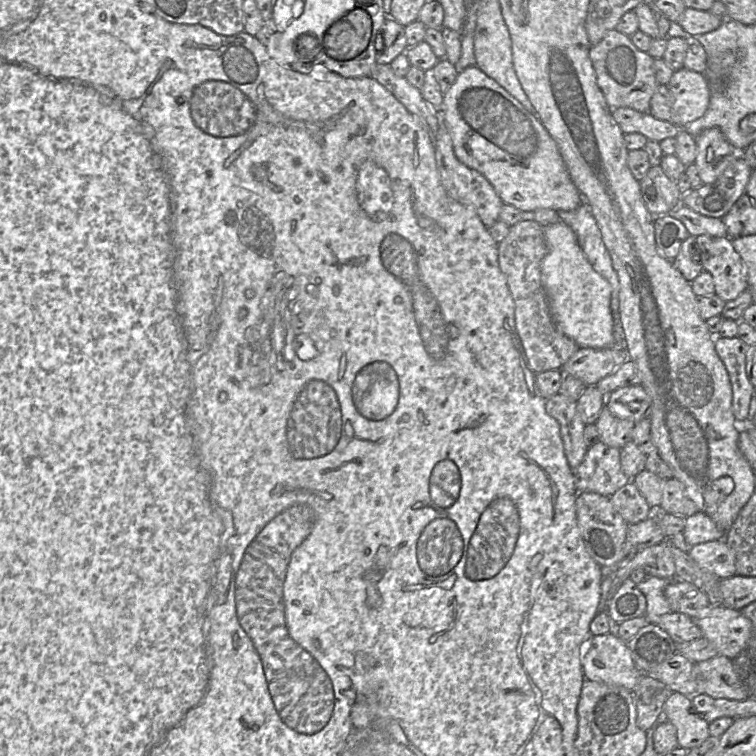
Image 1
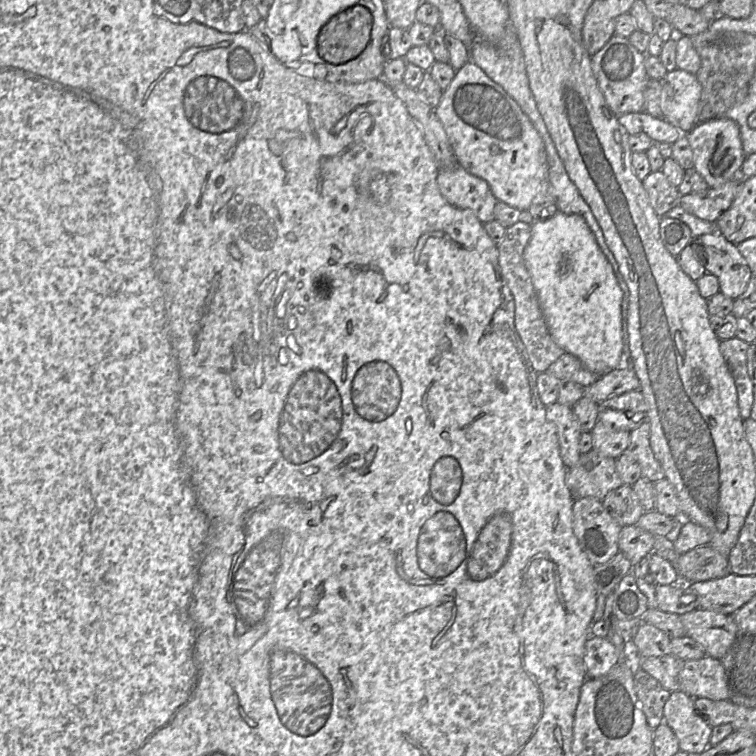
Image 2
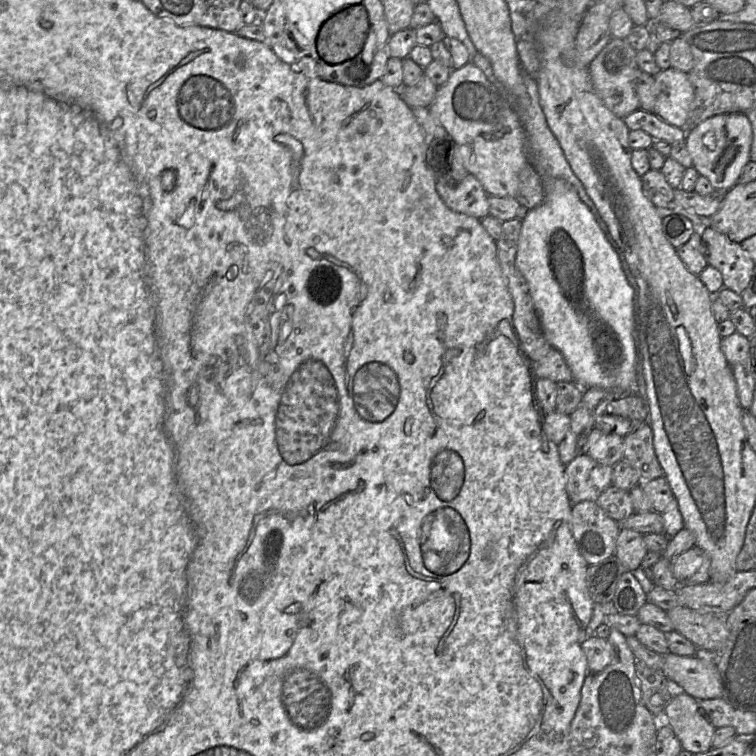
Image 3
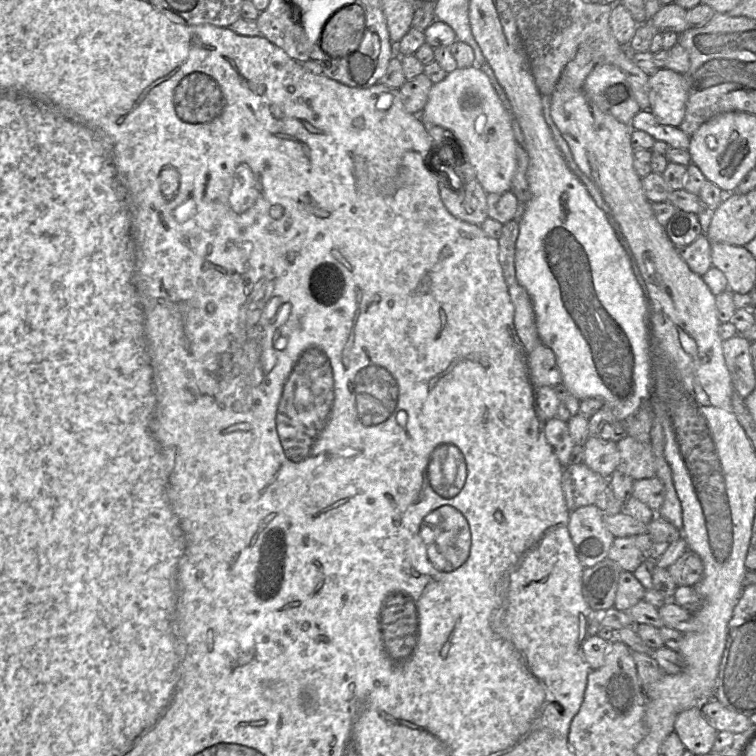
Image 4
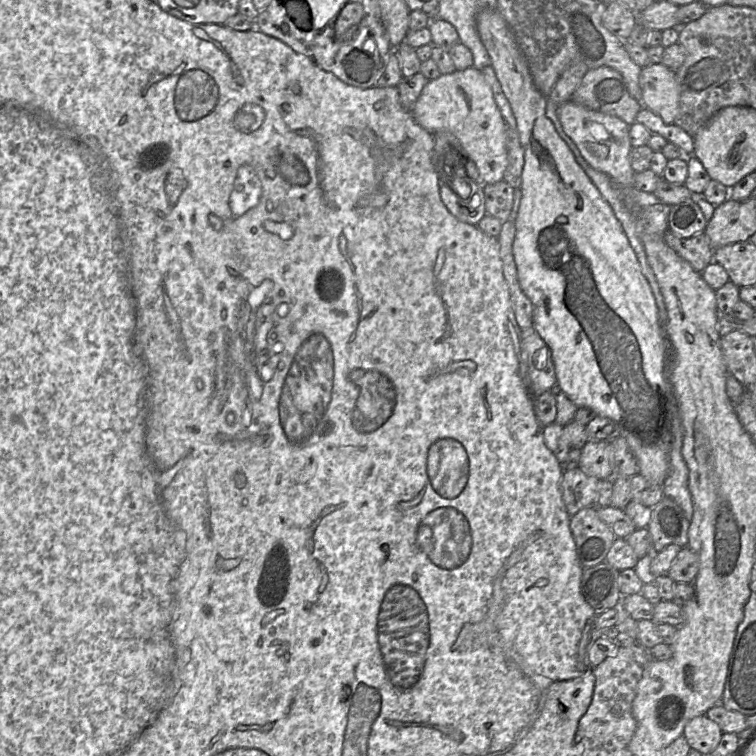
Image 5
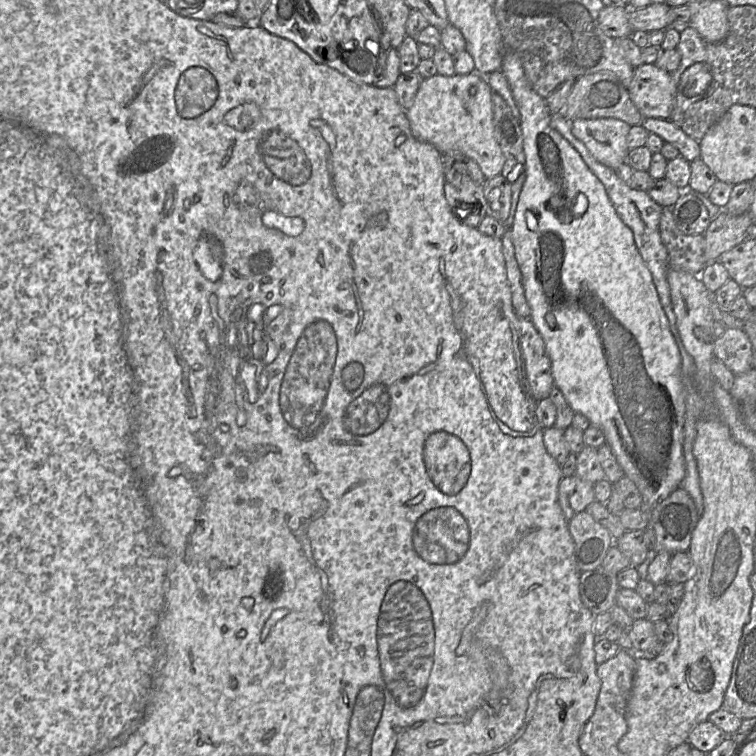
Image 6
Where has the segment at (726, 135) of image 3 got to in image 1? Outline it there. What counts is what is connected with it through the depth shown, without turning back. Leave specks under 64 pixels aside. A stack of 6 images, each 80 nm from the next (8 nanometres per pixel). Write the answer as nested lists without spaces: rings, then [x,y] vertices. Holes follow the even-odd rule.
[[[709,128],[695,137],[694,164],[703,184],[715,182],[739,152],[728,142],[718,128]]]

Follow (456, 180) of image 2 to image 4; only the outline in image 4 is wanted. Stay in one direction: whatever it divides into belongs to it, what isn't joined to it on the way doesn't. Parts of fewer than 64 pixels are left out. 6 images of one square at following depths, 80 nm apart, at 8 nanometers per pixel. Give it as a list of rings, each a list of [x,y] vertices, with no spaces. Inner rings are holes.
[[[477,179],[453,190],[440,185],[440,198],[446,209],[456,218],[481,225],[487,218],[487,193]]]

